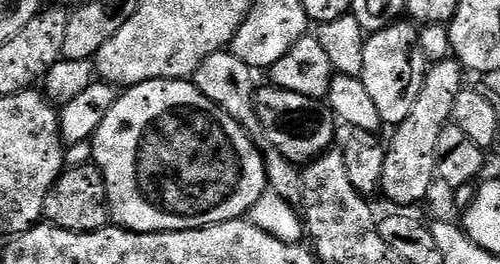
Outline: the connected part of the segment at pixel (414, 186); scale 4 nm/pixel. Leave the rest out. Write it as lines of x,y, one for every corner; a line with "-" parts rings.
452,56
444,58
441,62
432,63
426,69
423,88
419,92
419,100
415,100
415,105
411,107
411,116
407,116
407,120
403,120
396,126
392,131
393,139
388,139
387,142
380,193
382,195
386,194
397,205
394,207
413,208
409,206
423,201
428,196
429,189
435,186
437,176
435,172
435,164
437,163
435,160
435,144
439,144
439,132
443,132
443,128
450,125
453,117
453,101
466,85
465,78
467,79
466,71
462,70
461,65

